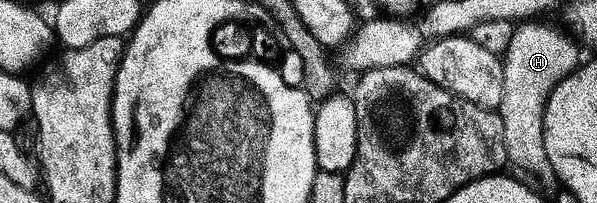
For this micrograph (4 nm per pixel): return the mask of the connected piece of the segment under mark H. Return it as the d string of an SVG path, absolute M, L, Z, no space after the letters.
M525 21L510 38L503 55L503 96L499 106L505 131L506 152L509 163L540 180L546 186L556 186L556 171L550 165L546 153L544 116L549 95L557 86L572 76L581 67L579 43L569 34L540 24L544 22Z

